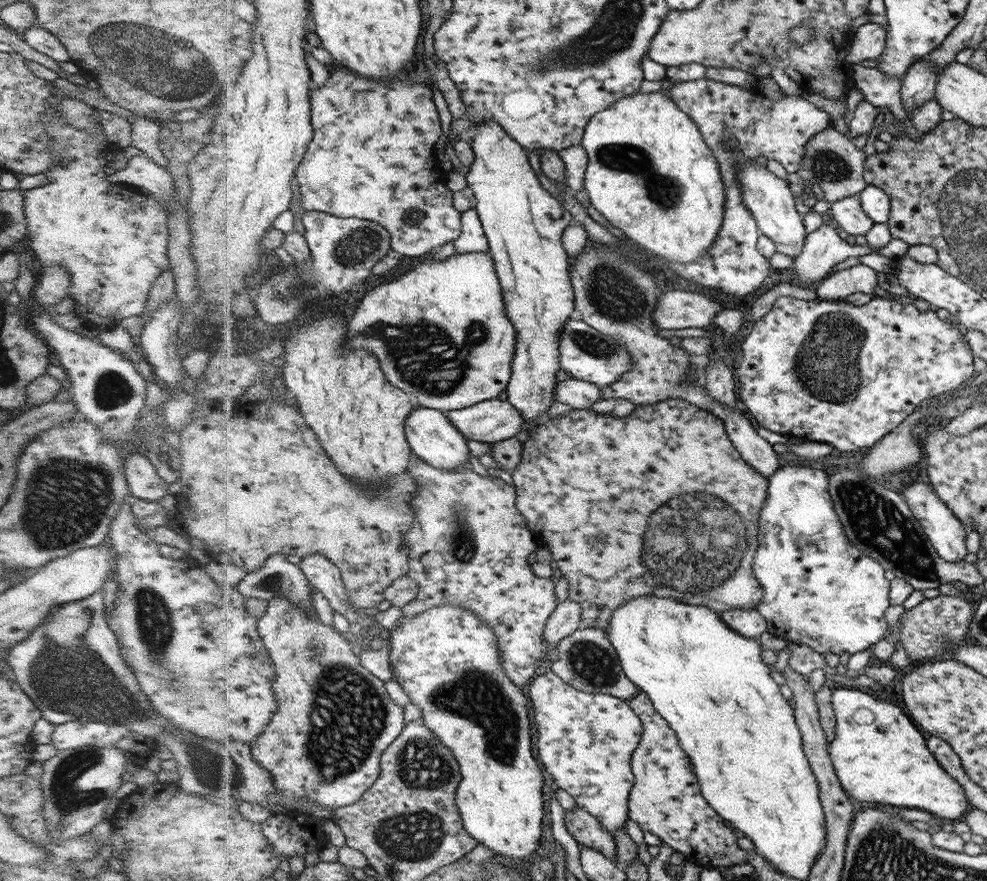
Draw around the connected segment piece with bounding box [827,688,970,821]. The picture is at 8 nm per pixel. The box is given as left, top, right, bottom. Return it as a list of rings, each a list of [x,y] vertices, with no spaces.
[[[859,688],[833,690],[831,703],[836,731],[827,751],[842,788],[852,798],[892,804],[893,810],[917,808],[954,821],[970,808],[965,787],[937,761],[928,741],[900,704],[874,699]]]

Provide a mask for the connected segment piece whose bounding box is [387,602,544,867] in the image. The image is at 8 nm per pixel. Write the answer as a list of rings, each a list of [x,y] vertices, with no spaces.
[[[448,602],[448,605],[438,606],[436,609],[430,609],[416,618],[406,617],[402,619],[400,627],[388,632],[388,638],[392,644],[392,671],[394,678],[398,679],[406,689],[406,692],[412,697],[412,700],[420,705],[424,710],[424,720],[426,726],[430,730],[434,730],[441,738],[446,746],[449,746],[461,762],[462,772],[465,774],[463,782],[460,785],[457,803],[461,808],[462,818],[465,819],[465,827],[469,833],[477,839],[479,844],[483,844],[486,848],[493,850],[498,857],[507,859],[507,864],[514,865],[526,862],[530,856],[534,856],[534,852],[540,846],[540,834],[542,834],[542,814],[544,814],[544,800],[542,800],[542,784],[544,784],[544,776],[542,770],[538,768],[538,762],[532,756],[532,734],[530,734],[530,720],[528,720],[528,700],[522,694],[520,686],[516,686],[502,670],[502,655],[498,651],[498,638],[494,631],[490,629],[490,624],[484,623],[482,619],[478,619],[478,615],[470,613],[470,611]]]

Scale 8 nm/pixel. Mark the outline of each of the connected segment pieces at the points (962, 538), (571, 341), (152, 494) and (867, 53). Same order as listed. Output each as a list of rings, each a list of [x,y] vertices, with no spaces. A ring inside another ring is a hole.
[[[911,482],[901,488],[901,495],[907,502],[914,518],[920,521],[923,531],[930,539],[932,546],[938,551],[938,554],[947,561],[962,561],[969,553],[965,545],[968,539],[968,528],[955,514],[953,510],[940,498],[937,492],[926,482]]]
[[[570,319],[566,322],[559,334],[558,348],[561,368],[569,373],[571,379],[585,381],[599,387],[617,383],[633,363],[626,346],[622,346],[617,339],[602,334],[582,320]]]
[[[142,451],[125,458],[123,474],[130,489],[131,499],[155,501],[170,493],[167,482],[157,473],[156,467]]]
[[[868,22],[855,31],[853,46],[847,53],[848,62],[877,60],[886,48],[887,30],[880,24]]]

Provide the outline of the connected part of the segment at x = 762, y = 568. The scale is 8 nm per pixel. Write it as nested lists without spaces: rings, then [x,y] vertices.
[[[790,465],[781,467],[772,476],[769,476],[769,496],[761,510],[760,516],[760,545],[756,550],[756,556],[753,558],[753,573],[756,575],[761,587],[765,590],[765,597],[762,598],[756,610],[769,623],[768,631],[786,642],[805,644],[821,655],[831,652],[838,656],[841,653],[848,653],[852,656],[857,652],[870,650],[888,632],[888,624],[884,620],[884,612],[890,606],[888,604],[888,580],[884,578],[885,567],[878,564],[869,555],[862,554],[862,551],[858,550],[848,537],[844,524],[841,522],[841,517],[836,511],[836,504],[832,504],[833,498],[830,498],[830,494],[828,494],[828,477],[827,471],[821,469]]]

